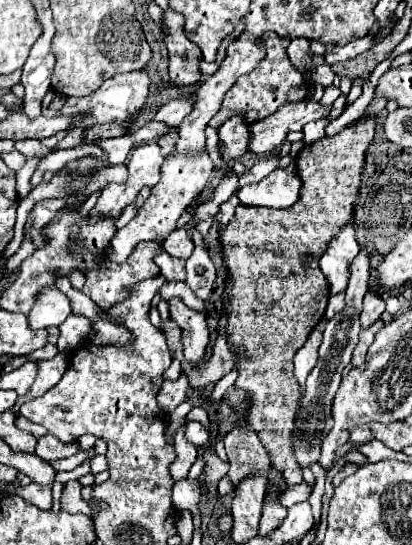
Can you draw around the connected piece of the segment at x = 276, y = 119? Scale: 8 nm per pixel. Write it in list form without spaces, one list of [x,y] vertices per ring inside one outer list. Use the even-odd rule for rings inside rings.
[[[310,96],[302,102],[284,104],[272,116],[252,124],[252,128],[250,128],[252,138],[250,138],[248,150],[254,154],[274,150],[286,140],[288,132],[302,130],[312,120],[326,118],[330,110],[332,110],[332,106],[324,106],[316,100],[312,100]]]

